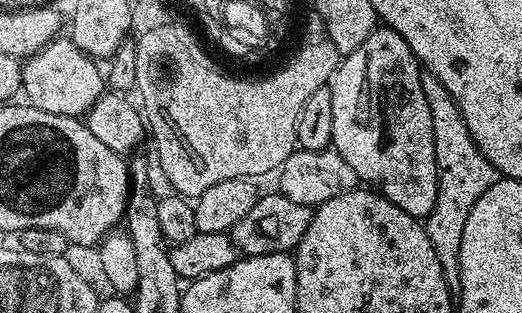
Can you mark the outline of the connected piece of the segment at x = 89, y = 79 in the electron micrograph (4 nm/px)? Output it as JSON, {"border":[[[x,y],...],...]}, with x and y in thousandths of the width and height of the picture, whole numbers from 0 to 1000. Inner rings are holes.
{"border":[[[109,118],[79,163],[44,192],[46,230],[38,262],[44,313],[54,313],[48,319],[59,339],[82,348],[88,361],[155,377],[203,288],[201,230],[193,217],[190,227],[184,208],[186,192],[138,137],[136,121]]]}

